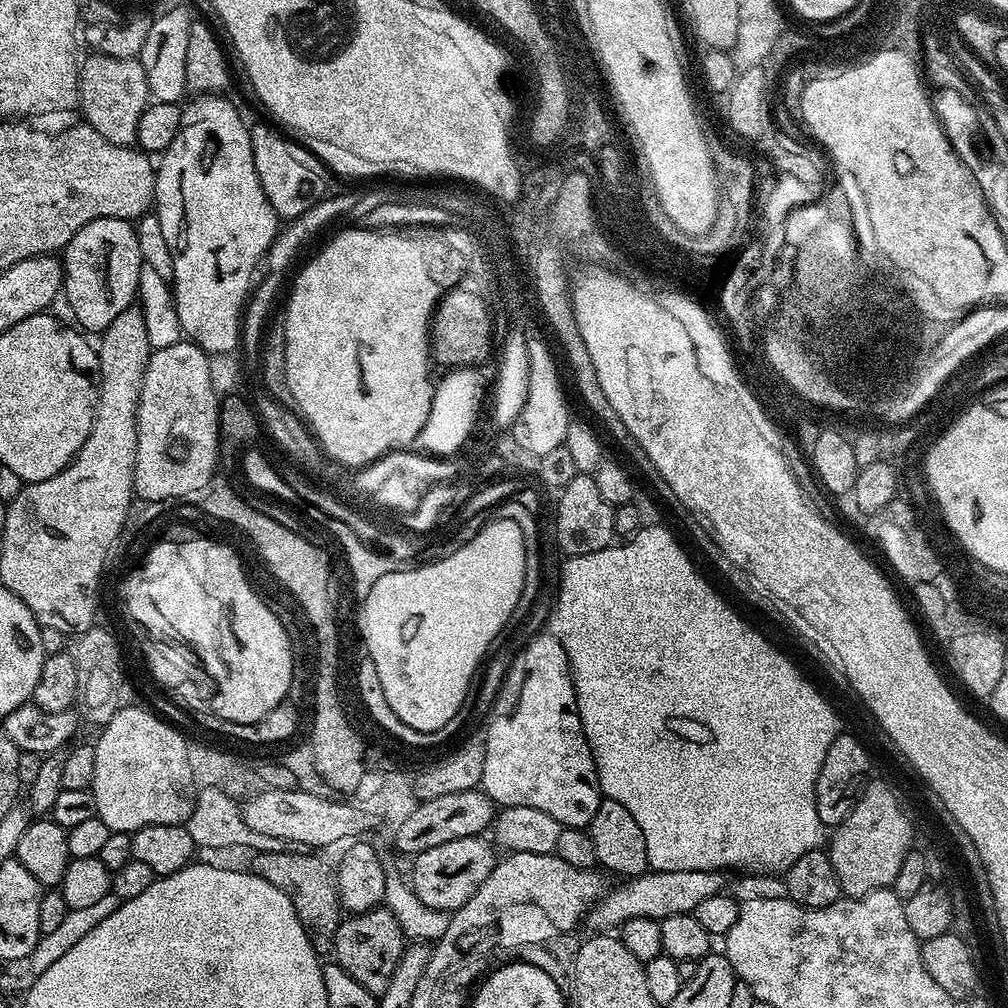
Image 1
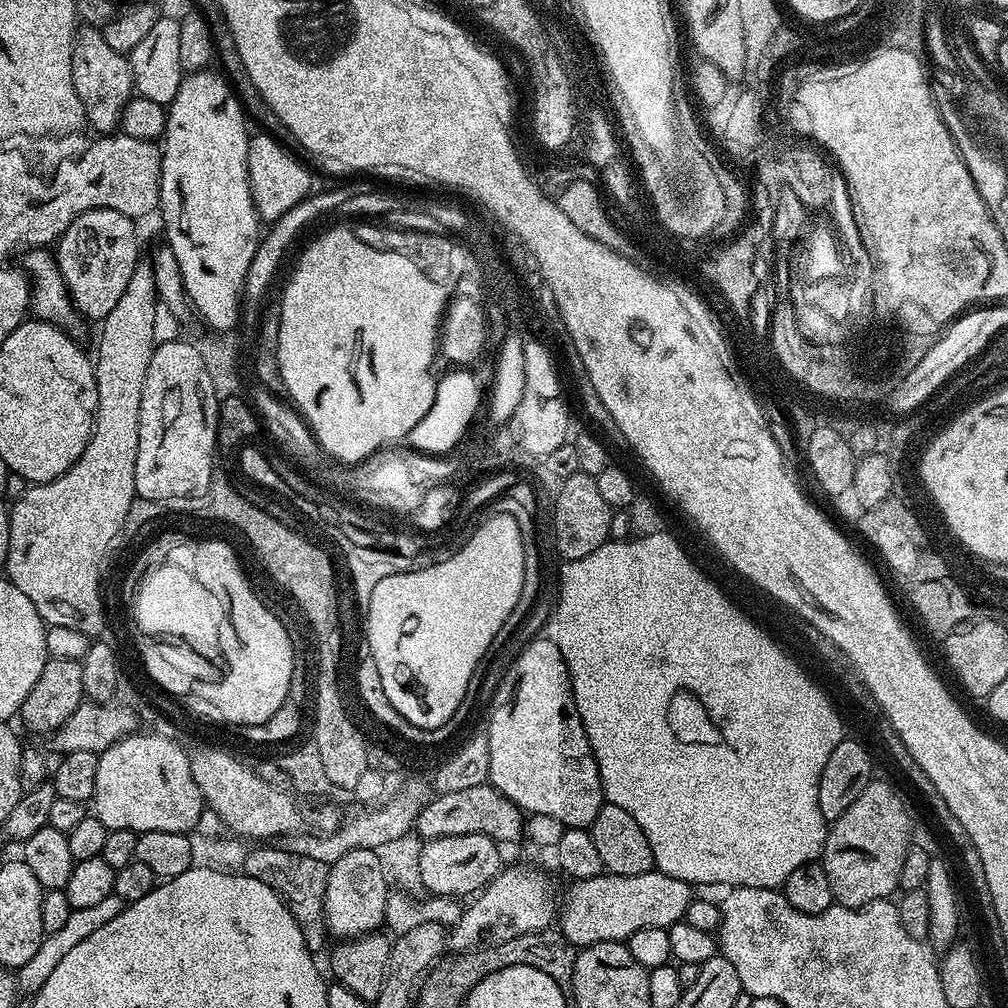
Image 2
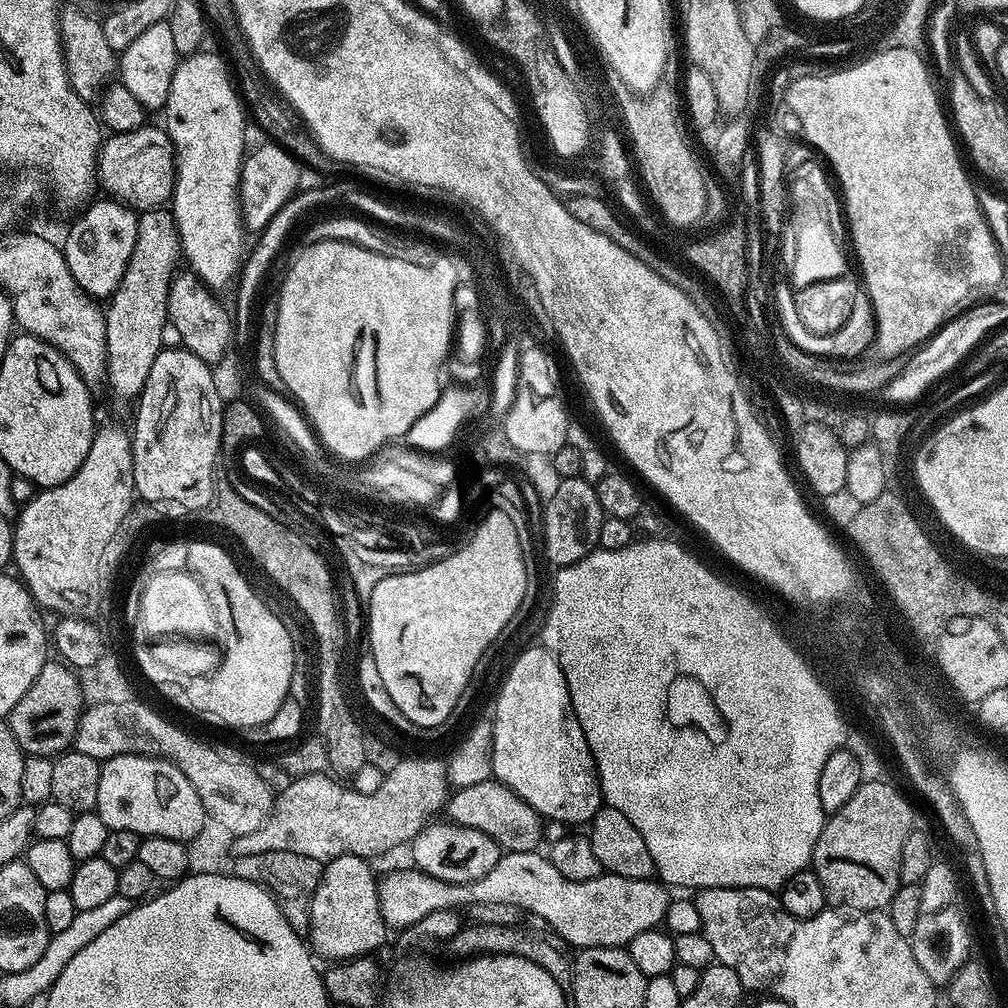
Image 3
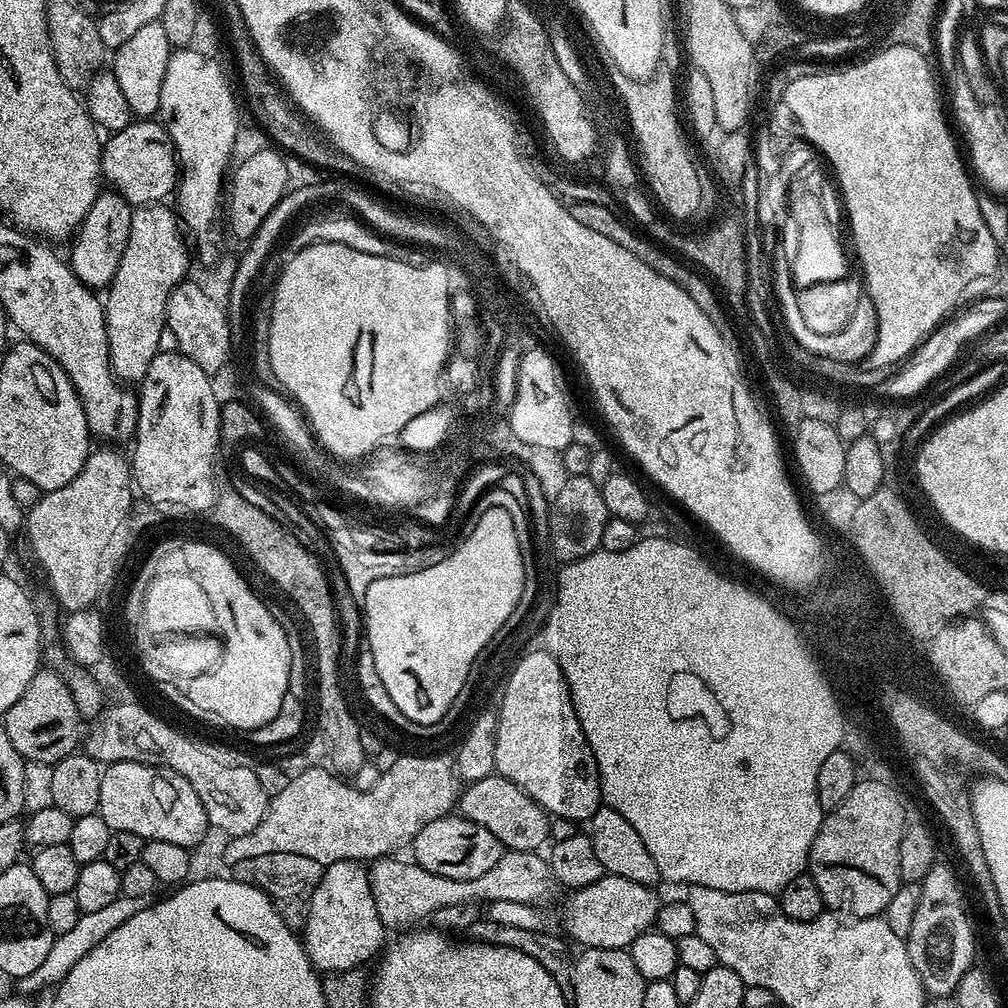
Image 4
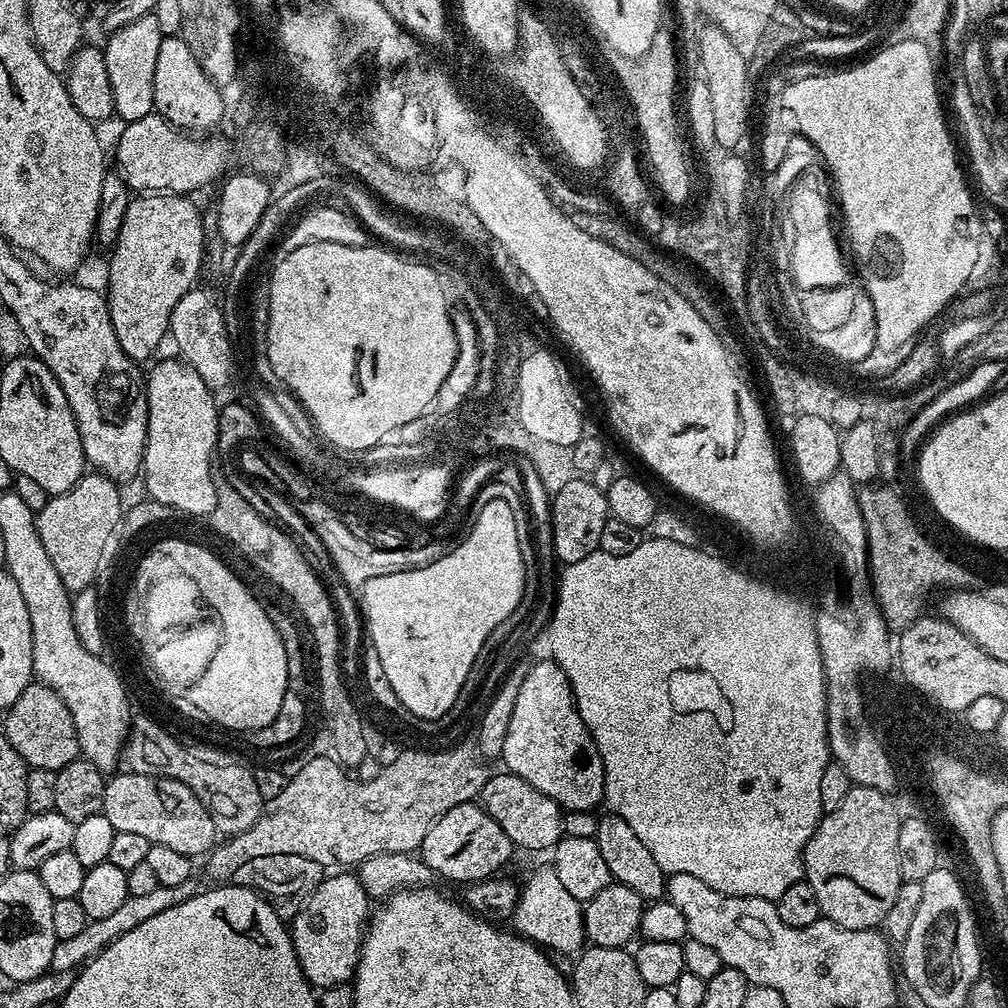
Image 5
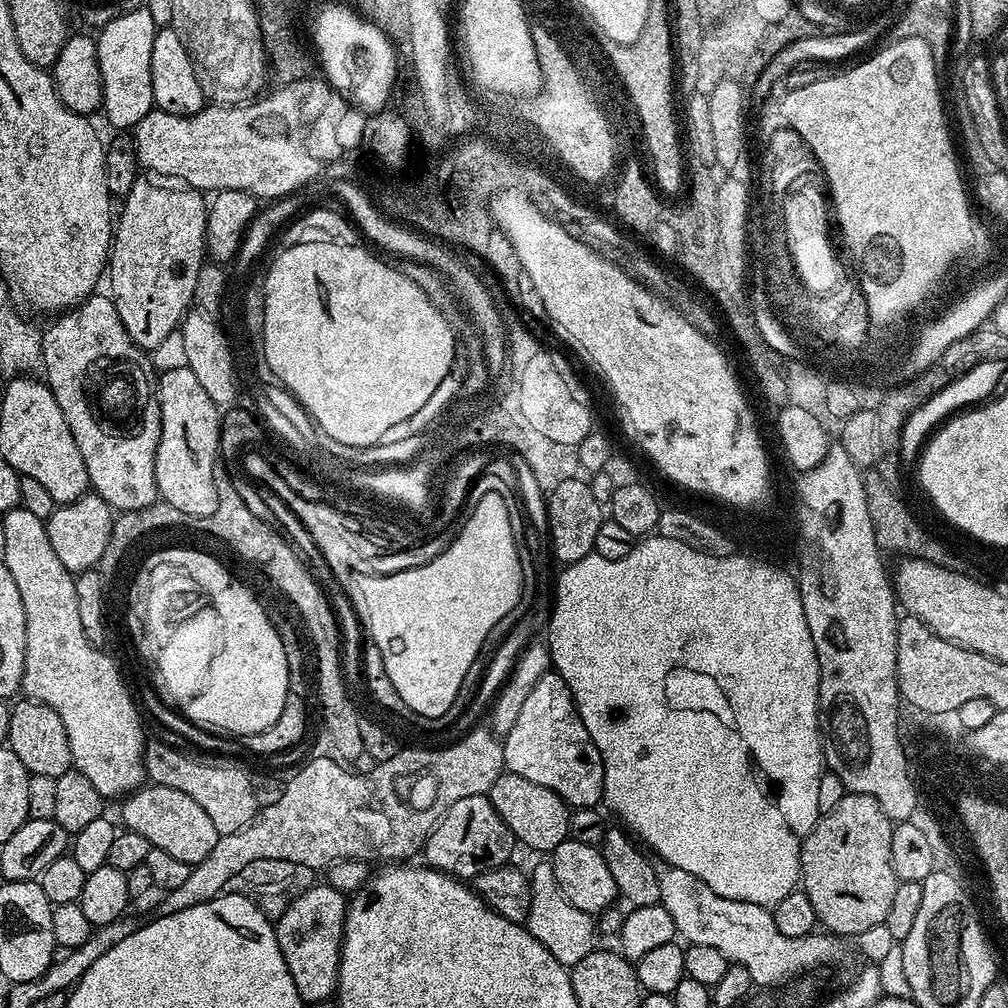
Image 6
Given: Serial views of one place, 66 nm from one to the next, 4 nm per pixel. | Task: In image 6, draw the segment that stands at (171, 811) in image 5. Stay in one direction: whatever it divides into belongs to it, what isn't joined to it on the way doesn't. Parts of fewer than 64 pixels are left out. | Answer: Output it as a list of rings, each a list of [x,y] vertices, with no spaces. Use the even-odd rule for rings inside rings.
[[[149,783],[128,793],[121,804],[124,804],[120,808],[123,827],[129,832],[142,834],[142,838],[146,838],[146,842],[150,842],[154,848],[174,854],[178,862],[190,865],[202,862],[202,858],[206,858],[206,854],[210,854],[210,850],[214,850],[216,843],[222,839],[214,822],[210,822],[206,815],[206,810],[202,810],[194,798],[182,794],[182,790],[170,790],[170,786]]]

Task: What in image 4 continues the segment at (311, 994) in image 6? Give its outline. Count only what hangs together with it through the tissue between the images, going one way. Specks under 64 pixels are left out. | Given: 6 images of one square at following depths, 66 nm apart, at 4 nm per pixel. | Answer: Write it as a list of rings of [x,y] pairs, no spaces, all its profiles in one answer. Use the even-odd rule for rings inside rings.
[[[334,862],[325,867],[314,890],[308,915],[304,917],[302,943],[312,967],[321,974],[345,972],[367,965],[367,960],[385,947],[386,927],[378,916],[368,874],[369,869],[363,863]]]

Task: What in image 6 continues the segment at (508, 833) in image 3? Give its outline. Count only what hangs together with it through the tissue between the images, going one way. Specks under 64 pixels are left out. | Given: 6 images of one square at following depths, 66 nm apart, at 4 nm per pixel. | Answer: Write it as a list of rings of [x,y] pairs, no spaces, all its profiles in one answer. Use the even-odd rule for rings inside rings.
[[[505,770],[498,778],[498,782],[490,786],[486,795],[494,810],[498,810],[502,822],[506,822],[506,826],[519,843],[550,854],[563,840],[569,839],[570,809],[563,798],[554,794],[554,790],[546,790],[546,786],[538,786],[538,782],[530,782],[530,778],[522,778]]]

